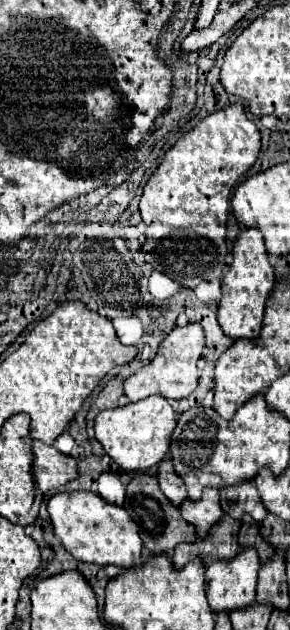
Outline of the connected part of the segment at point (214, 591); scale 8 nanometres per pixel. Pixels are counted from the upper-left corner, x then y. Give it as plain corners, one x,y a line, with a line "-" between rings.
254,548
242,550
234,560
230,562
212,562
206,568
206,594
208,594
208,604
214,614
220,612
234,612
242,610
254,604
256,596
256,580
258,580
258,570
260,570
260,560

